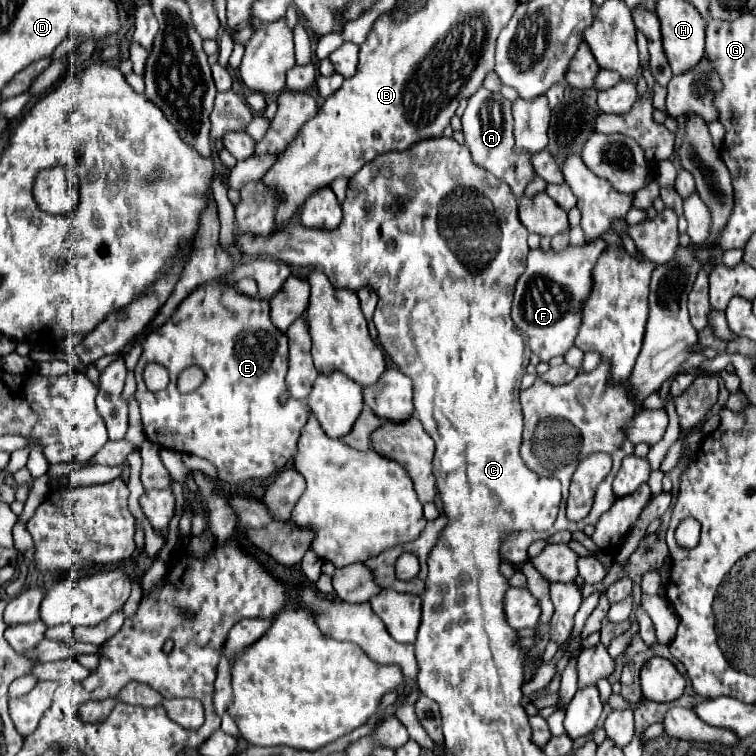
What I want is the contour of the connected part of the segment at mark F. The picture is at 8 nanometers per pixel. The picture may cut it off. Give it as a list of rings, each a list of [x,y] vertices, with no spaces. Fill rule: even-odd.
[[[602,239],[592,241],[584,247],[568,247],[560,253],[534,249],[528,253],[526,271],[520,275],[512,301],[512,319],[514,325],[526,335],[528,347],[540,361],[548,361],[556,355],[564,355],[578,335],[582,305],[592,287],[592,269],[606,249]]]

